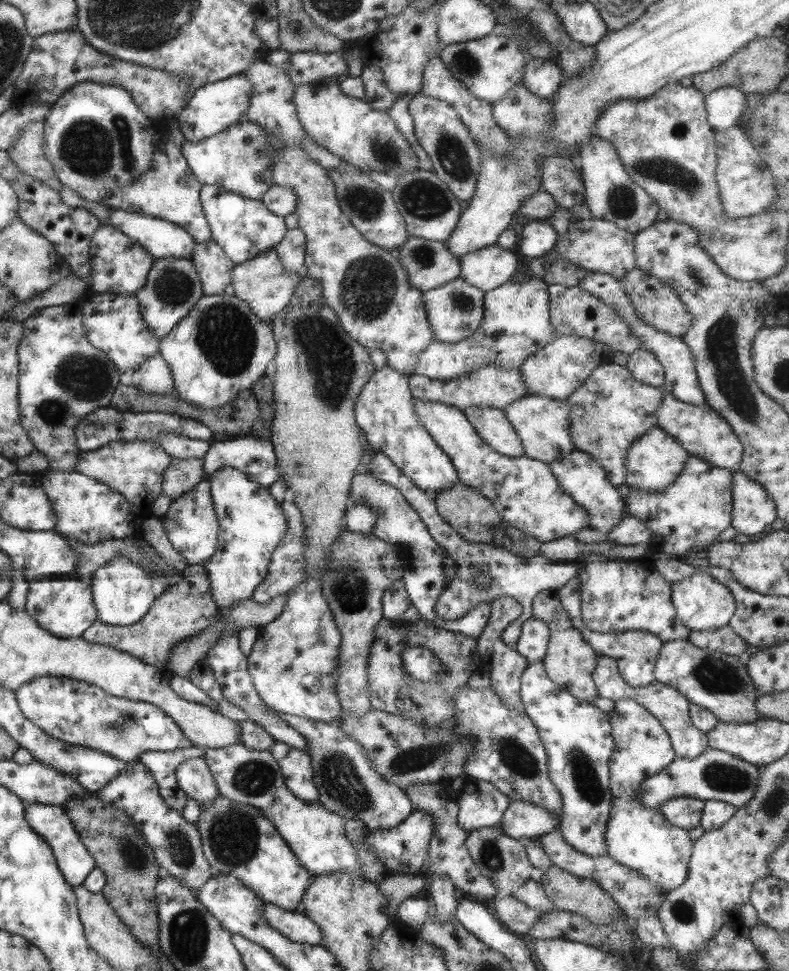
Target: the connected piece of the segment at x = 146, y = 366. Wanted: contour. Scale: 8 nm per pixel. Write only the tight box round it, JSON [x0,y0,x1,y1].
[126,353,174,395]

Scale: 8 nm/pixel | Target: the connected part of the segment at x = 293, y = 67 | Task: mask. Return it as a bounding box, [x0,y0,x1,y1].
[287,51,349,84]

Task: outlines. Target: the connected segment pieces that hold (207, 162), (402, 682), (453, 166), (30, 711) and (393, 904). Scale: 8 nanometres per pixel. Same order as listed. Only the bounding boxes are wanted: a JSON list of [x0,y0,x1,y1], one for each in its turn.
[[181,120,277,199],[367,617,481,728],[408,93,481,201],[15,676,191,762],[377,874,426,923]]

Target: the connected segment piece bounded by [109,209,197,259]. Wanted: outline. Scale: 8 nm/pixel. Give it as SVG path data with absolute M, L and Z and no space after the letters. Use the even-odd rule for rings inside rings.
M110 209L109 224L143 246L155 259L190 259L197 245L183 228L155 216Z

